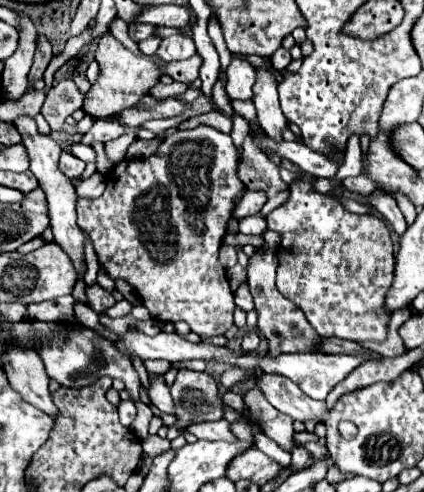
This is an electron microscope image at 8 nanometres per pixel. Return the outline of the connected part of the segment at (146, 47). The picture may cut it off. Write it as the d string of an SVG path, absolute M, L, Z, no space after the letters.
M150 37L139 42L140 51L144 55L152 56L156 53L159 45L161 44L162 38Z

